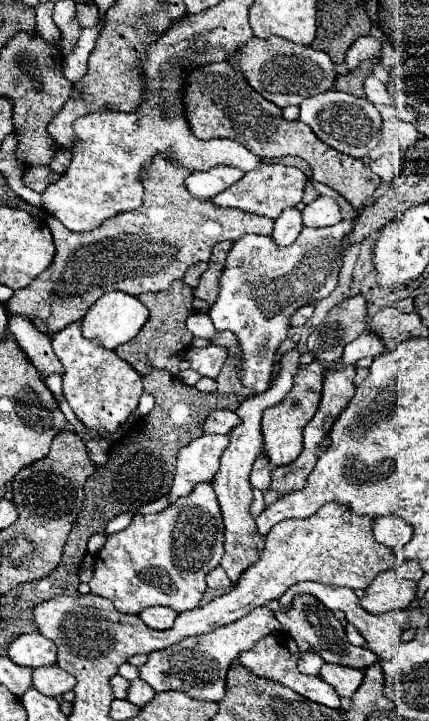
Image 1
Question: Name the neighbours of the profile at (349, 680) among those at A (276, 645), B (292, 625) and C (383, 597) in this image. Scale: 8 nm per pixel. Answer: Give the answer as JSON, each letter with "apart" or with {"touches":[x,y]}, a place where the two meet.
{"A":{"touches":[330,684]},"B":{"touches":[344,665]},"C":"apart"}

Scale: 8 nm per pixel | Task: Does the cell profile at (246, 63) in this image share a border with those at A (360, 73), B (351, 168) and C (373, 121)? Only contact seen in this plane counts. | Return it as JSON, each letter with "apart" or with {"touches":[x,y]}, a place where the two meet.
{"A":{"touches":[334,82]},"B":{"touches":[252,86]},"C":{"touches":[316,94]}}

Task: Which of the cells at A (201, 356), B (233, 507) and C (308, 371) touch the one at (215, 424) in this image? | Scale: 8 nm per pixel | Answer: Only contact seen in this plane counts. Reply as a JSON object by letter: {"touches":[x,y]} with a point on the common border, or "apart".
{"A":"apart","B":{"touches":[237,424]},"C":"apart"}

